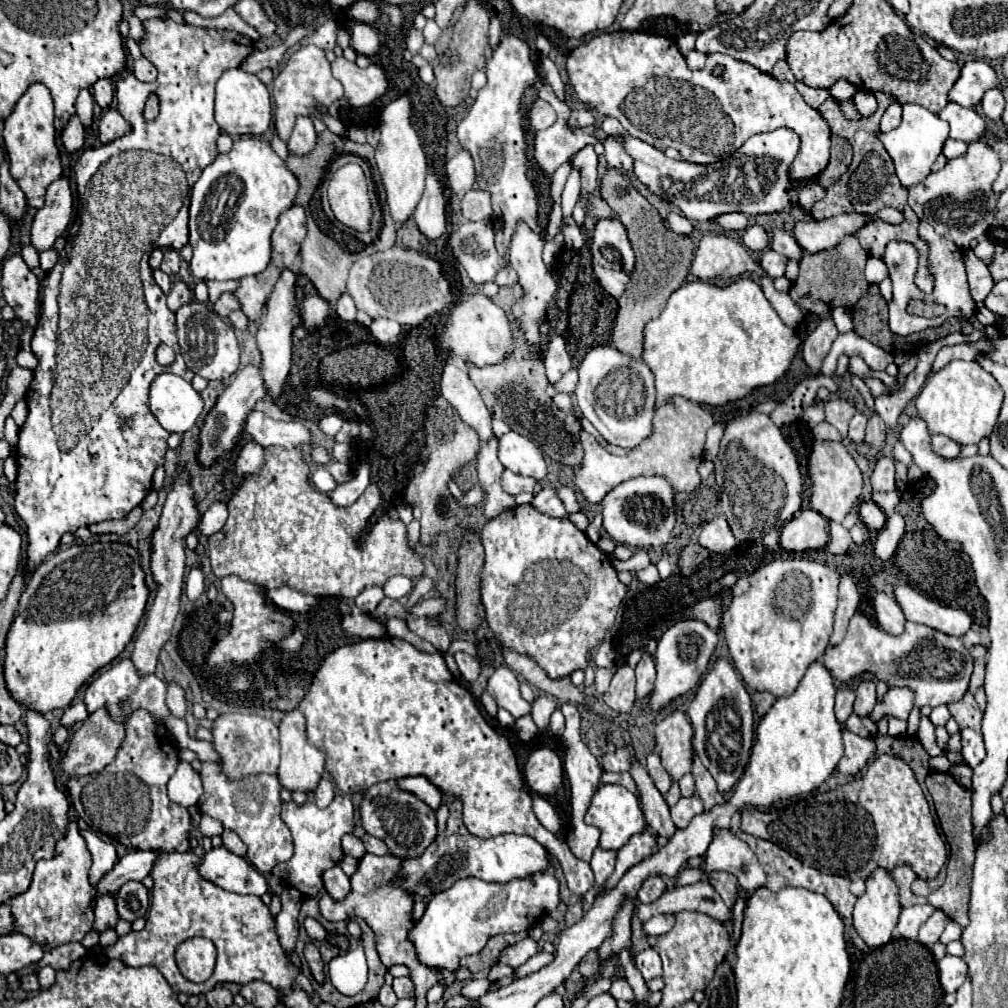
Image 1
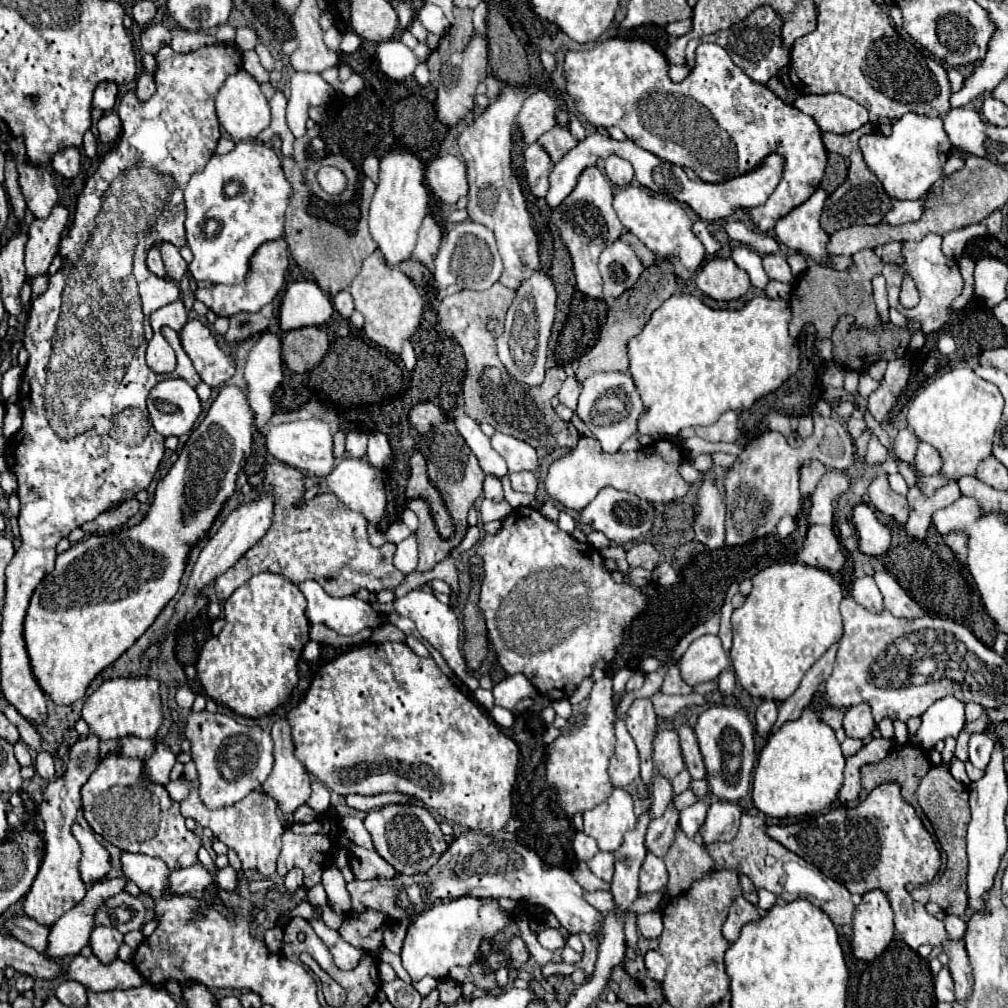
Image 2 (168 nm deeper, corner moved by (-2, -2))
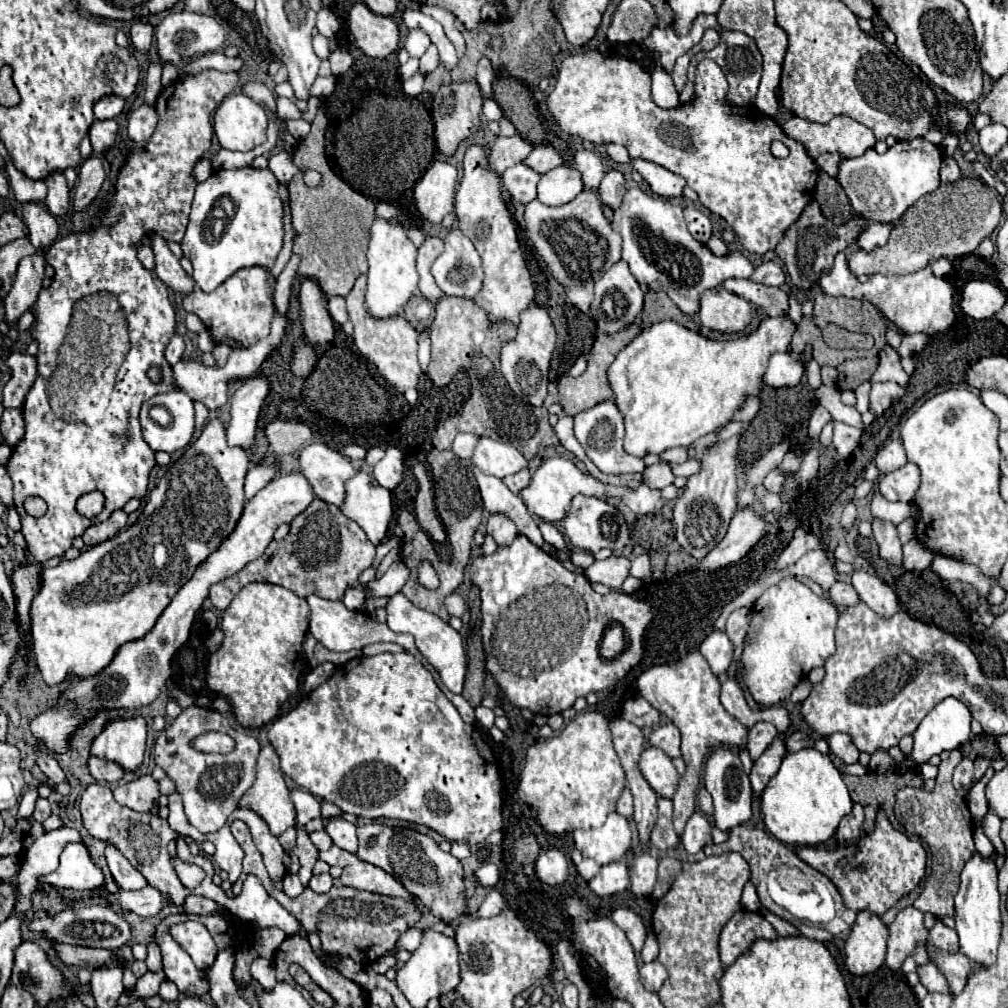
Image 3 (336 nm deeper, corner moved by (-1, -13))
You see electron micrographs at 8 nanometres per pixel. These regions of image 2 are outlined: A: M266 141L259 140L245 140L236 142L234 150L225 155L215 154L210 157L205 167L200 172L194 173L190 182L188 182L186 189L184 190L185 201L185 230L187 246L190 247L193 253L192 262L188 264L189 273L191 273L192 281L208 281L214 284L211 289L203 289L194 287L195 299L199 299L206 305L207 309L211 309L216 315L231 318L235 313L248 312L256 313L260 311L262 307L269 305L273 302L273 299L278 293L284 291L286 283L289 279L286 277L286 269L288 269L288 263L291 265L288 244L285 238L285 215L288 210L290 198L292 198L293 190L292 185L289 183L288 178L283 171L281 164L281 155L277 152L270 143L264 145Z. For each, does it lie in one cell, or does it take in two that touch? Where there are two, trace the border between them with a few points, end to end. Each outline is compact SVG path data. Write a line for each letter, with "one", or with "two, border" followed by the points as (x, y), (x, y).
A: two, border (284, 236), (265, 242), (252, 255), (249, 275), (243, 282), (214, 284)

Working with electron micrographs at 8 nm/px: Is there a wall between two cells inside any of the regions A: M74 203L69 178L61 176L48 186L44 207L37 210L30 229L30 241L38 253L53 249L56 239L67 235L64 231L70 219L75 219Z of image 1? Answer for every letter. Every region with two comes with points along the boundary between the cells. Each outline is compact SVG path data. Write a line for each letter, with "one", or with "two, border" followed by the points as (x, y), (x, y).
A: one

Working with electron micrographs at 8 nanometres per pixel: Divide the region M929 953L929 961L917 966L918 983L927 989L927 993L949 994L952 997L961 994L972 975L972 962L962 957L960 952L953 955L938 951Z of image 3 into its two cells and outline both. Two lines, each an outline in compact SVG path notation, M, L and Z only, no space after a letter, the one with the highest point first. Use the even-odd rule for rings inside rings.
M938 951L929 952L930 957L935 959L937 967L942 970L947 977L951 992L954 995L961 994L967 984L968 978L972 975L974 966L966 957L962 957L960 952L956 954L943 954Z
M929 957L928 962L918 965L916 976L918 977L918 983L921 983L921 985L927 989L927 993L949 994L949 996L954 997L947 977L943 974L942 970L937 967L934 958Z

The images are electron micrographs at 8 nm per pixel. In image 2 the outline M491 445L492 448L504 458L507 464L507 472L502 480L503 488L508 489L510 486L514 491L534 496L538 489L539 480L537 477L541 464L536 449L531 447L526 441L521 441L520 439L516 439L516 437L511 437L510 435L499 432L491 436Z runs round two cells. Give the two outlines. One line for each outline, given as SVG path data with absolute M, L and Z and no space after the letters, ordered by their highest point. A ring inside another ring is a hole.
M497 432L491 436L491 445L507 464L507 472L502 480L504 489L508 489L508 480L510 475L514 473L521 471L539 472L541 463L537 451L526 441Z
M521 471L510 475L508 480L509 486L512 487L514 491L526 493L528 495L533 495L538 489L538 473L531 471Z

